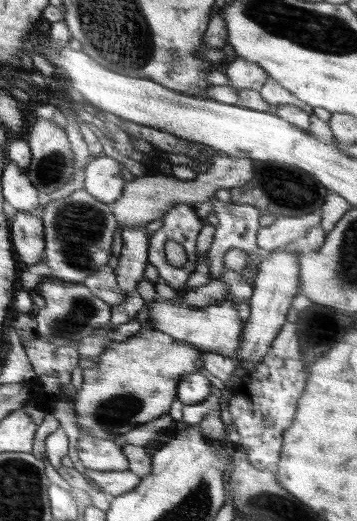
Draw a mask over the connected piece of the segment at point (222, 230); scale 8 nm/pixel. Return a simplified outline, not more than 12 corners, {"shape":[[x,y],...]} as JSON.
{"shape":[[210,200],[219,219],[208,251],[210,274],[224,271],[229,248],[258,251],[262,213]]}

